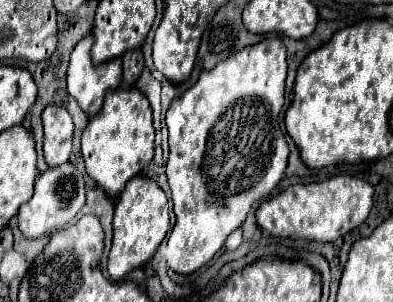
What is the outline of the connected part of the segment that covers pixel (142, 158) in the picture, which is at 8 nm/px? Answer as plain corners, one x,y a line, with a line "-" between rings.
135,88
109,90
103,108
95,114
81,136
81,152
87,174
107,192
117,198
125,188
127,180
137,176
153,160
153,120
149,100

